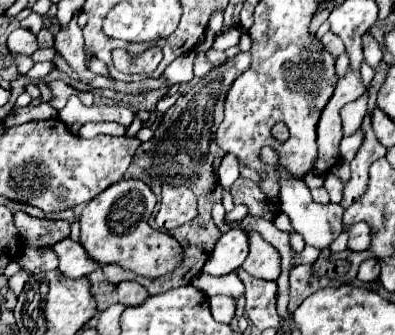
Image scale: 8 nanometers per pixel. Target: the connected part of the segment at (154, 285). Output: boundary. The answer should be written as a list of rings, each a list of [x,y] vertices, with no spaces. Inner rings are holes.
[[[239,52],[235,58],[231,58],[225,64],[207,72],[193,88],[187,88],[185,94],[163,114],[163,120],[155,128],[153,138],[143,142],[137,148],[135,158],[133,158],[131,166],[127,168],[127,174],[123,176],[123,178],[143,180],[145,184],[151,186],[151,190],[157,196],[159,196],[163,184],[187,184],[195,192],[197,202],[199,202],[197,218],[193,218],[191,222],[187,222],[179,228],[173,228],[169,232],[183,246],[185,262],[175,272],[155,278],[155,280],[143,278],[131,270],[123,270],[123,268],[119,268],[119,264],[105,264],[103,274],[109,282],[119,284],[123,280],[133,280],[133,282],[143,284],[149,294],[167,292],[167,290],[183,284],[183,268],[201,268],[203,260],[207,258],[207,254],[211,252],[215,242],[221,238],[221,232],[215,226],[213,216],[211,216],[213,204],[223,200],[223,186],[219,182],[217,170],[219,170],[219,164],[221,164],[225,152],[215,144],[215,128],[221,124],[221,110],[223,110],[223,102],[225,102],[225,96],[227,96],[231,84],[235,82],[237,76],[241,76],[249,68],[249,64],[251,64],[251,54]]]

